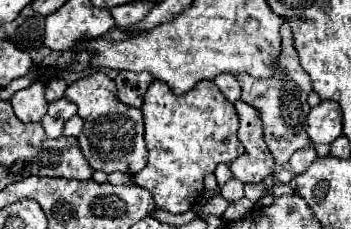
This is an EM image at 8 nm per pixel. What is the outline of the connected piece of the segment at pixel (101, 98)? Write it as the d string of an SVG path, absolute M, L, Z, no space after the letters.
M95 71L71 83L65 91L65 99L75 103L79 107L79 117L85 119L85 131L79 135L79 147L85 153L89 165L105 173L121 171L135 175L137 171L141 171L141 167L145 167L147 159L143 141L143 115L141 109L121 103L115 95L115 83L103 71Z

